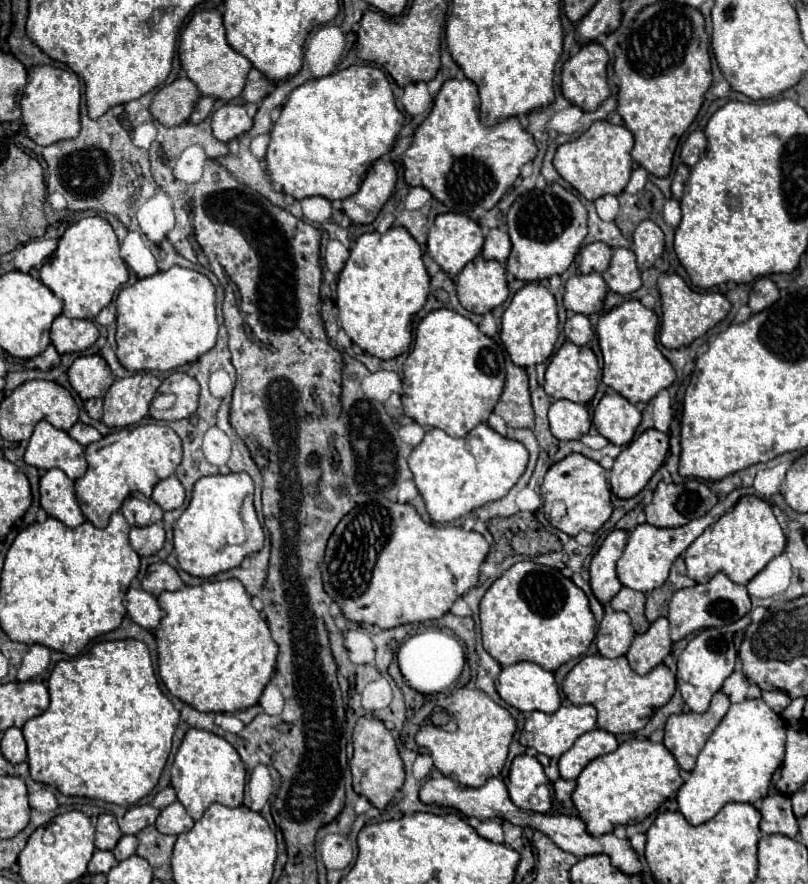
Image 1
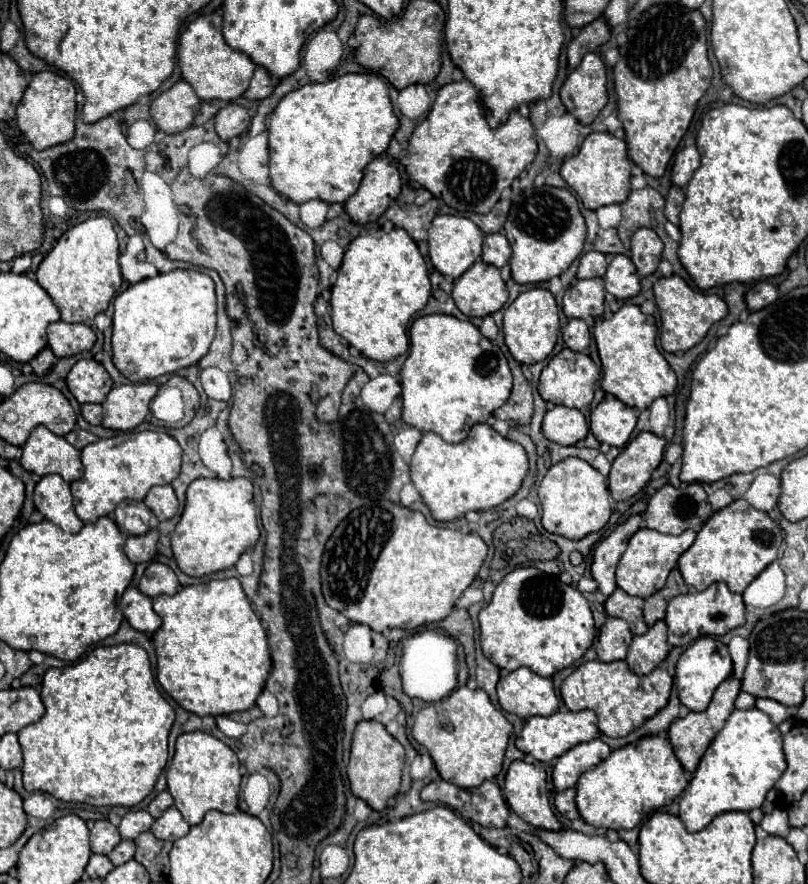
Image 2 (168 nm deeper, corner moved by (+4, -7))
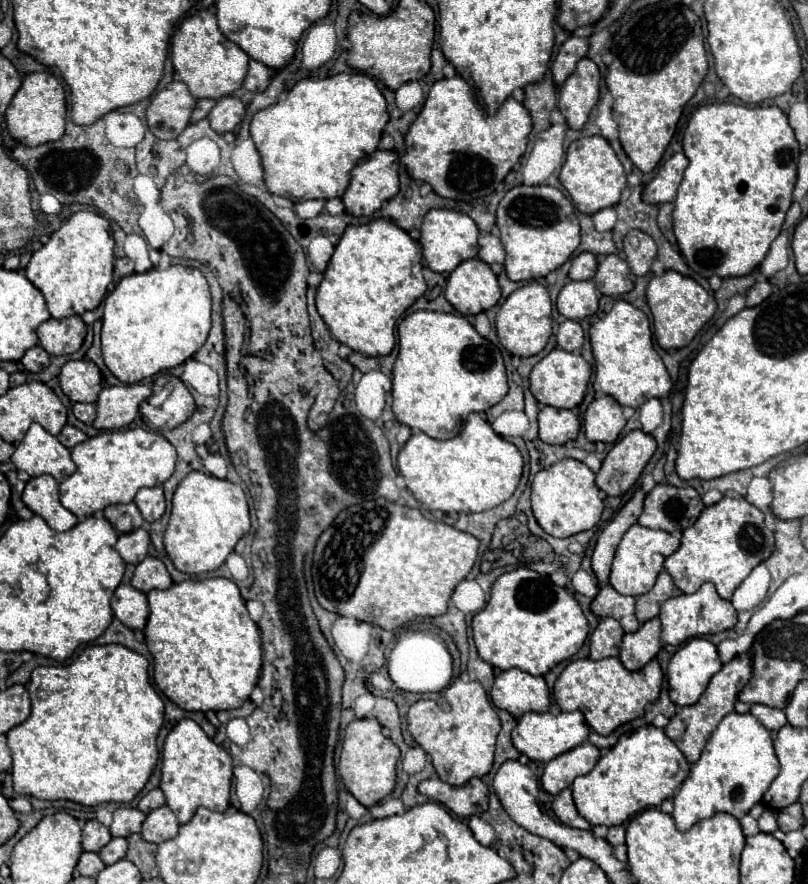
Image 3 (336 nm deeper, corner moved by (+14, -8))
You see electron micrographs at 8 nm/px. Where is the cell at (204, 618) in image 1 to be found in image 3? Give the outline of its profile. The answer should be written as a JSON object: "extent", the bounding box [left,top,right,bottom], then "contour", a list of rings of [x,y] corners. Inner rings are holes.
{"extent":[144,578,262,712],"contour":[[[228,578],[189,579],[172,584],[166,590],[148,592],[150,616],[144,628],[146,646],[154,658],[154,682],[156,686],[180,708],[192,712],[230,710],[240,708],[254,686],[262,666],[262,642],[260,628],[250,618],[246,602],[240,596],[238,586]]]}

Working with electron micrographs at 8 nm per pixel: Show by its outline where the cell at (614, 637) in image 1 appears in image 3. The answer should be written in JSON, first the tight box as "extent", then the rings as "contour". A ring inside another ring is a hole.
{"extent":[590,618,624,660],"contour":[[[602,618],[598,628],[590,636],[590,658],[602,660],[608,656],[618,656],[622,636],[624,636],[624,630],[616,620]]]}

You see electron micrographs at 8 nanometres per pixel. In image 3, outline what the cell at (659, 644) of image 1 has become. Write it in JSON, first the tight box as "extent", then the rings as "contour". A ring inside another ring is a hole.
{"extent":[620,618,662,670],"contour":[[[652,618],[646,624],[642,624],[640,630],[624,634],[620,646],[620,662],[624,664],[624,668],[640,670],[658,654],[658,650],[662,648],[660,630],[660,620]]]}

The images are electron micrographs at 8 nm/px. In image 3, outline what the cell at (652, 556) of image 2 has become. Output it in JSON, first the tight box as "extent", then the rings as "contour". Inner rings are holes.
{"extent":[610,524,680,596],"contour":[[[634,524],[622,536],[622,542],[618,544],[618,550],[616,550],[616,556],[614,556],[614,562],[612,562],[612,572],[610,572],[610,584],[620,594],[642,596],[644,592],[648,592],[654,586],[656,576],[664,568],[666,556],[676,552],[678,546],[680,546],[678,536],[668,534],[664,530],[652,530],[652,528],[644,528],[640,524]]]}

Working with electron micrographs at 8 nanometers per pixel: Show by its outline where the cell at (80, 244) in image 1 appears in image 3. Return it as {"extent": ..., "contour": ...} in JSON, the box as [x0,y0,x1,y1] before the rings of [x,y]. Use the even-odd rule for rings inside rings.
{"extent":[26,210,114,318],"contour":[[[86,210],[72,214],[50,240],[32,254],[26,278],[44,294],[52,318],[82,316],[86,310],[98,308],[112,282],[114,238],[108,218]]]}

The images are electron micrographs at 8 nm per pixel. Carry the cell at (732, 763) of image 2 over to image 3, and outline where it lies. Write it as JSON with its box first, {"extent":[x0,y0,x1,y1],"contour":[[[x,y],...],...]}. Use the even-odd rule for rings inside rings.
{"extent":[672,712,780,830],"contour":[[[732,712],[724,716],[702,750],[702,756],[692,764],[688,778],[674,796],[672,816],[676,820],[676,828],[688,830],[696,822],[718,812],[742,818],[762,800],[768,784],[776,778],[776,772],[780,772],[780,764],[774,754],[770,732],[752,714]]]}

